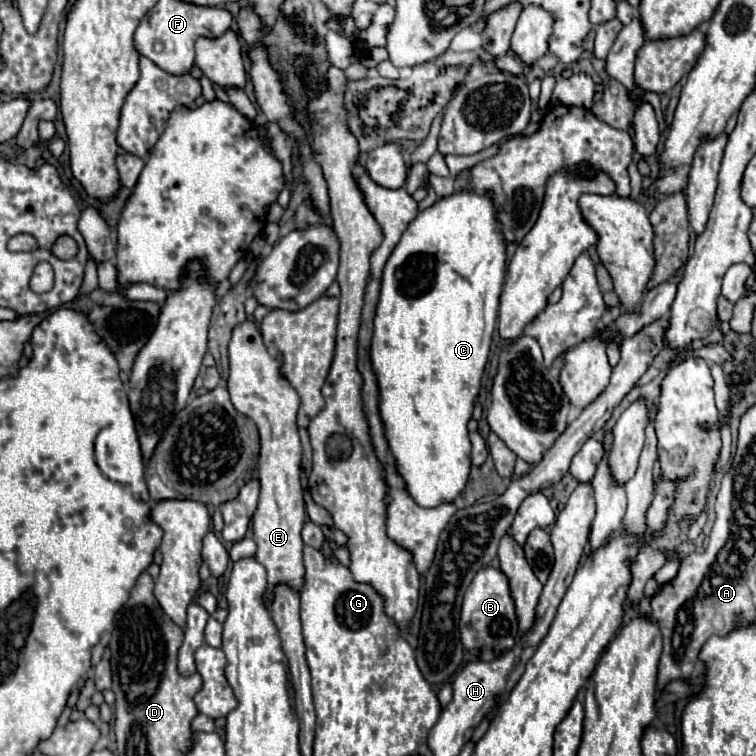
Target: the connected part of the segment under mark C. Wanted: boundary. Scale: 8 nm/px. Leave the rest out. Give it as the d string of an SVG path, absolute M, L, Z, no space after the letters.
M460 189L460 191L454 191L452 195L448 197L442 197L438 199L432 207L420 211L416 215L416 219L410 221L408 229L404 231L400 243L396 245L396 249L392 251L390 259L386 261L384 265L384 271L382 271L382 279L380 279L380 299L382 303L378 303L376 307L376 335L372 337L372 365L374 365L374 373L376 373L376 379L378 379L378 389L380 389L380 417L384 421L384 427L386 427L386 439L388 439L388 447L390 451L394 453L396 457L396 467L398 467L398 473L404 477L406 481L406 489L410 491L410 495L414 497L414 501L422 507L436 507L444 501L452 501L456 499L462 491L464 491L464 485L466 485L466 479L468 479L468 473L470 473L470 439L468 439L468 419L472 417L472 409L474 409L474 399L478 395L478 389L480 389L480 379L482 379L482 373L484 373L484 365L488 361L488 351L490 351L490 345L492 345L492 333L494 333L494 327L496 327L496 309L498 309L498 299L500 299L500 289L502 289L502 283L504 283L504 273L506 273L506 241L504 241L504 235L502 235L502 223L498 221L498 211L496 211L496 205L492 201L492 193L484 193L484 195L478 195L474 191L466 191L466 189Z

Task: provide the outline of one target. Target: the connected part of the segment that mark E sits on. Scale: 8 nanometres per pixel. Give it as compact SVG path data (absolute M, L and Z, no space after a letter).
M246 319L232 329L232 339L228 345L230 373L228 373L228 391L234 407L252 417L260 431L260 457L258 457L258 475L260 475L260 501L252 517L254 541L258 543L256 559L266 567L268 573L268 601L272 601L272 581L292 581L296 589L304 583L304 565L302 565L302 547L304 541L300 531L304 527L306 509L300 487L300 437L296 425L296 413L300 407L300 397L288 379L282 375L282 355L272 357L262 341L258 323Z

